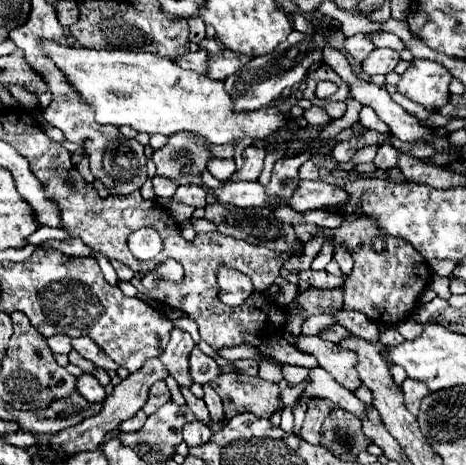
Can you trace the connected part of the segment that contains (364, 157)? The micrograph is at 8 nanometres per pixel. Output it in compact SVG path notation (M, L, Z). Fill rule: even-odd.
M372 145L372 147L364 147L364 149L358 149L352 157L354 163L372 163L374 157L376 157L376 151L378 151L380 145Z

